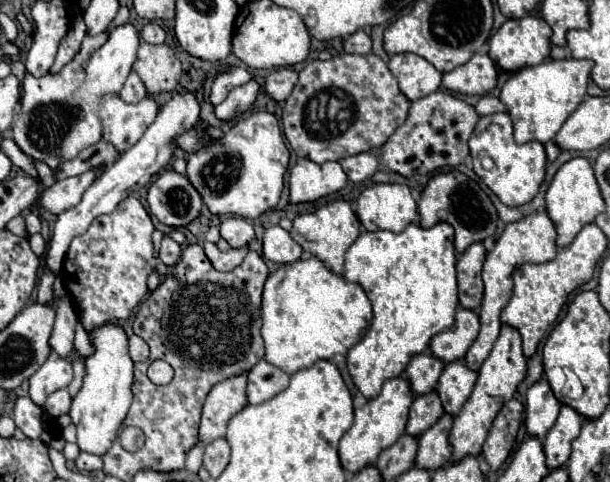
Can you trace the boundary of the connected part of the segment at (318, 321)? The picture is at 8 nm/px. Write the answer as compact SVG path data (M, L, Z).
M317 257L281 265L271 273L263 287L261 337L265 341L265 359L285 373L297 373L319 359L347 355L347 351L365 335L373 311L365 291L335 275Z

